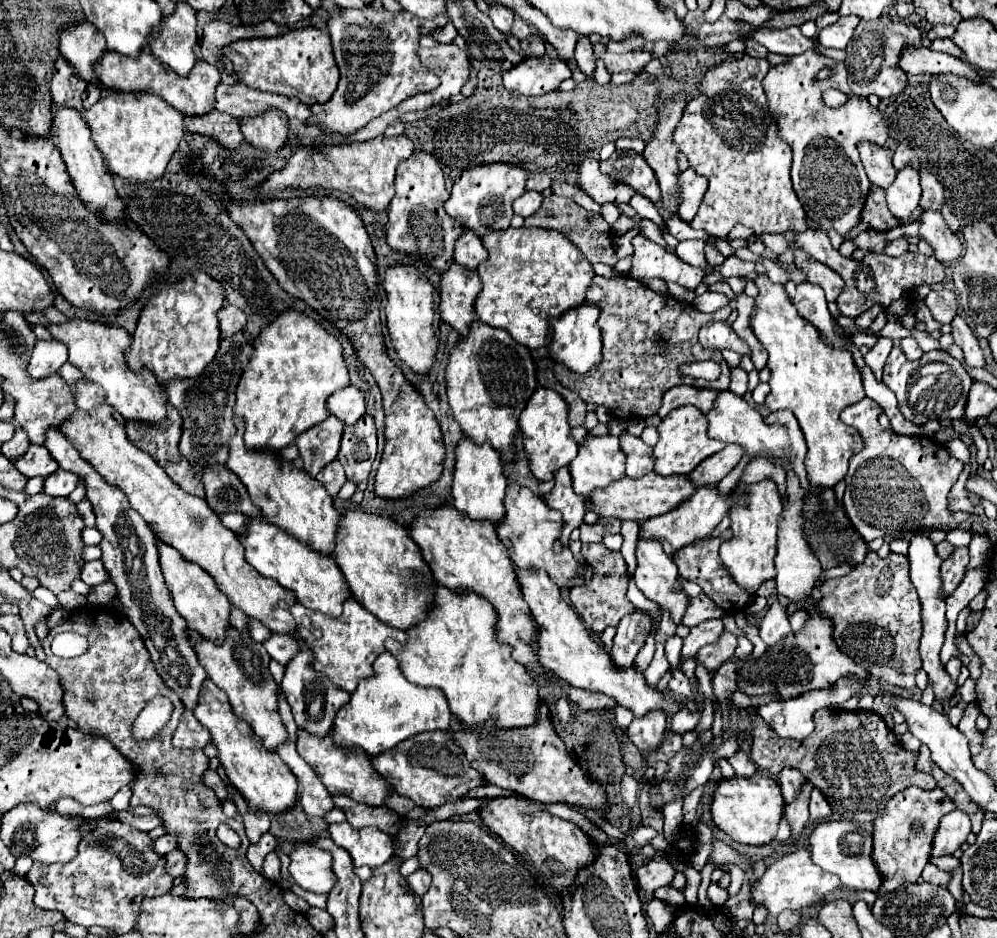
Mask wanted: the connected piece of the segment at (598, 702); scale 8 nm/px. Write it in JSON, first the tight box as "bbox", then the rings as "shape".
{"bbox":[567,685,615,711],"shape":[[[567,685],[567,699],[573,701],[577,707],[589,711],[589,709],[603,709],[603,707],[615,707],[609,697],[603,693],[589,693],[585,689],[577,689],[573,685]]]}

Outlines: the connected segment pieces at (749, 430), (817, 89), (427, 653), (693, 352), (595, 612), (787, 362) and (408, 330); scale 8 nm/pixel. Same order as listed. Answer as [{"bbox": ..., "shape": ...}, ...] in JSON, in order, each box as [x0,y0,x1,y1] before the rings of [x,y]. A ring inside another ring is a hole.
[{"bbox":[705,391,787,457],"shape":[[[721,391],[715,399],[713,409],[707,411],[705,417],[709,421],[707,435],[711,439],[721,439],[725,443],[739,443],[745,449],[745,453],[753,455],[753,457],[759,457],[759,455],[785,457],[787,455],[787,429],[779,423],[773,423],[773,425],[765,423],[757,409],[747,405],[743,401],[743,397],[731,393],[731,391]]]},{"bbox":[763,49,887,235],"shape":[[[813,49],[791,57],[783,65],[771,67],[763,79],[763,87],[769,111],[779,127],[779,137],[793,149],[793,189],[807,209],[809,219],[819,225],[819,231],[827,233],[829,229],[835,229],[837,233],[847,235],[859,225],[867,193],[871,191],[871,181],[861,165],[857,143],[871,141],[885,145],[887,141],[887,125],[879,109],[871,107],[867,97],[849,93],[845,63],[829,59]],[[823,67],[835,69],[835,75],[827,81],[817,79],[817,73]],[[829,87],[847,93],[849,101],[839,109],[827,107],[821,95]]]},{"bbox":[387,587,539,731],"shape":[[[439,587],[435,593],[433,607],[425,621],[407,629],[409,643],[401,645],[395,639],[387,639],[387,651],[399,661],[403,675],[415,683],[425,687],[439,687],[447,701],[451,713],[469,729],[481,731],[487,721],[495,723],[495,729],[515,729],[515,727],[529,727],[537,723],[539,717],[539,683],[531,677],[531,673],[513,659],[513,647],[499,643],[493,633],[495,623],[495,609],[489,601],[473,593],[453,593],[447,587]]]},{"bbox":[555,277,729,419],"shape":[[[595,277],[589,291],[587,303],[599,307],[599,327],[603,337],[603,361],[599,367],[593,367],[585,375],[575,375],[563,365],[555,365],[555,377],[561,385],[579,393],[585,403],[605,405],[613,417],[617,419],[637,419],[645,415],[657,413],[657,405],[661,403],[661,395],[673,385],[695,385],[695,387],[711,387],[711,389],[727,389],[729,387],[729,365],[723,361],[721,353],[715,349],[701,347],[697,333],[699,329],[713,321],[711,315],[697,311],[691,303],[677,301],[671,295],[659,295],[653,289],[645,287],[631,277],[605,279]],[[653,335],[669,337],[669,351],[659,351],[653,343]],[[711,359],[719,363],[721,377],[715,383],[701,383],[699,379],[687,379],[677,375],[677,365],[687,361],[705,361]]]},{"bbox":[571,543,635,633],"shape":[[[603,543],[583,545],[581,555],[585,559],[589,559],[589,563],[593,565],[595,577],[587,587],[571,589],[571,603],[573,603],[575,611],[579,613],[579,617],[585,621],[585,625],[589,625],[589,629],[593,629],[593,633],[603,633],[605,627],[609,627],[609,625],[617,627],[617,623],[623,615],[629,615],[635,611],[635,607],[625,597],[625,593],[627,593],[627,565],[619,551],[607,549]]]},{"bbox":[751,273,865,491],"shape":[[[763,273],[757,275],[755,285],[759,295],[755,297],[751,311],[751,329],[769,355],[767,367],[771,371],[771,393],[767,395],[765,405],[771,411],[791,409],[795,413],[809,449],[805,465],[813,491],[819,487],[833,487],[845,477],[849,459],[863,447],[857,429],[839,419],[839,413],[845,407],[865,397],[861,373],[855,369],[853,355],[847,349],[837,349],[827,343],[825,337],[797,313],[783,285],[775,285]]]},{"bbox":[385,267,439,379],"shape":[[[391,267],[385,275],[387,327],[397,357],[419,377],[429,379],[439,347],[439,295],[431,283],[411,267]]]}]

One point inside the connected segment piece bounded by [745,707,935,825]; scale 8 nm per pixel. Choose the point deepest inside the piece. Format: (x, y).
(854, 759)

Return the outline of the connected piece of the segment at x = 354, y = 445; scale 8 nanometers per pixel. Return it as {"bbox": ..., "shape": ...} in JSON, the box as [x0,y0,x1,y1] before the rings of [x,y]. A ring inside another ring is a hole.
{"bbox":[337,415,377,485],"shape":[[[363,415],[357,425],[347,425],[341,441],[341,453],[337,459],[341,461],[345,475],[355,485],[367,481],[371,473],[371,465],[375,461],[377,451],[377,435],[375,423],[371,415]]]}

